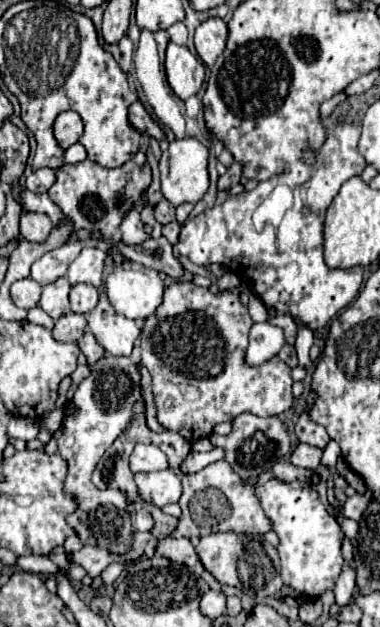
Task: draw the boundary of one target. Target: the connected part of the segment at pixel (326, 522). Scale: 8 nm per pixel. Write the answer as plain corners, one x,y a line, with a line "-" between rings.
273,479
257,489
257,497
263,511
273,521
273,529
279,535
279,557
283,583
291,585
303,595
303,599
315,599
325,589
333,589
341,567
341,537
343,531
335,517
327,515
315,489
305,483
285,483

